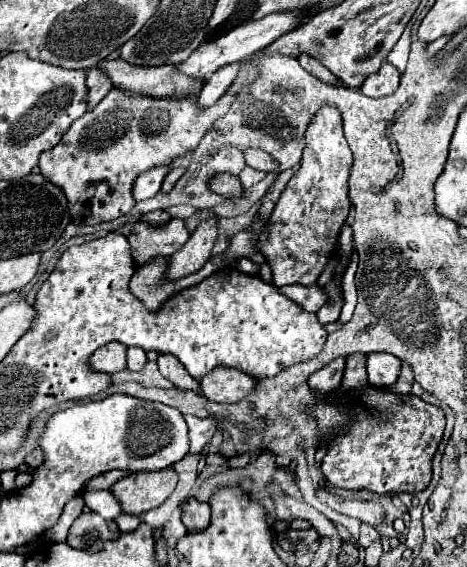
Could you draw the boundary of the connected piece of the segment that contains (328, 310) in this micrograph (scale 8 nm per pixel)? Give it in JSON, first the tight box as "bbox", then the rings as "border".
{"bbox":[317,299,343,325],"border":[[[343,299],[339,301],[327,301],[319,311],[317,311],[317,317],[321,321],[321,325],[327,325],[327,323],[333,323],[339,319],[339,313],[341,313],[341,305],[343,305]]]}

